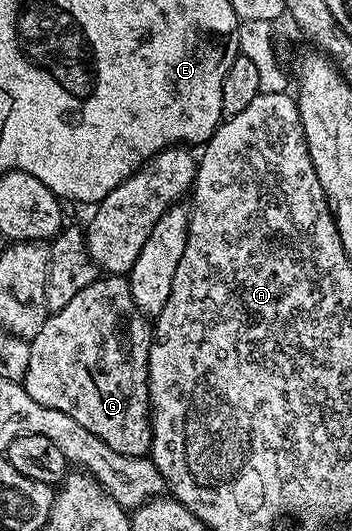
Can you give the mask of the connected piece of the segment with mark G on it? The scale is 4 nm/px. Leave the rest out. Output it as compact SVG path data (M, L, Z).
M103 274L92 285L80 289L64 309L47 314L44 329L29 340L30 356L24 386L32 401L68 413L88 433L96 433L104 445L116 453L145 456L150 449L150 381L148 357L152 327L147 316L133 301L130 280L126 275Z

